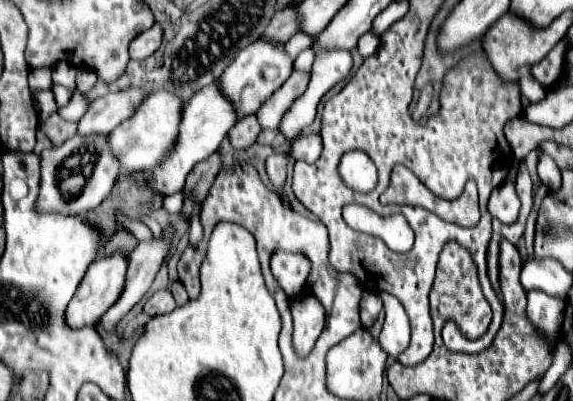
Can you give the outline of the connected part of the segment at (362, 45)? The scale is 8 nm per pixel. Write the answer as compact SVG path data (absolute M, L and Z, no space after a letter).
M367 32L367 34L363 34L359 38L359 46L357 48L359 48L361 56L371 56L377 50L377 46L379 46L379 36L373 34L373 32Z

